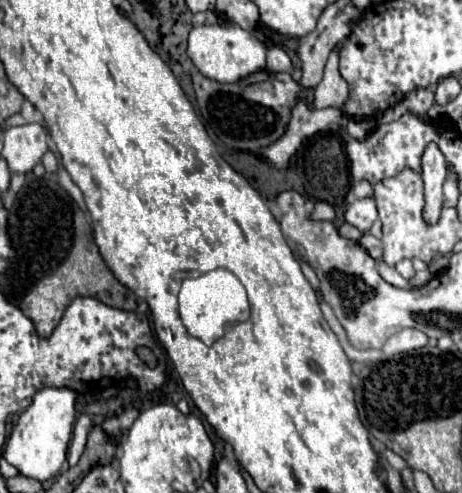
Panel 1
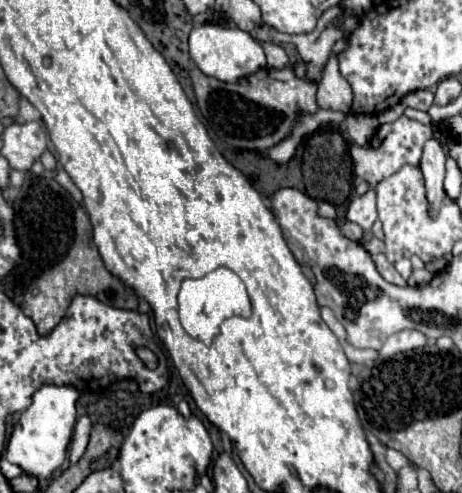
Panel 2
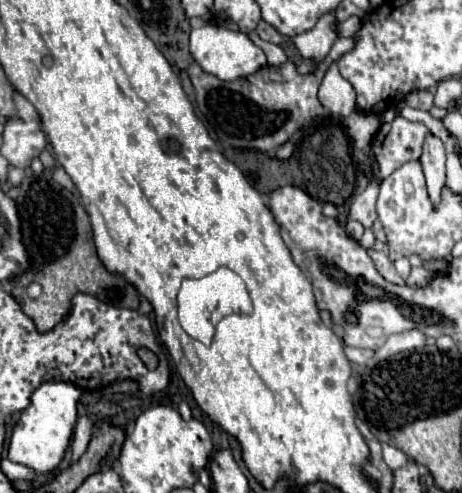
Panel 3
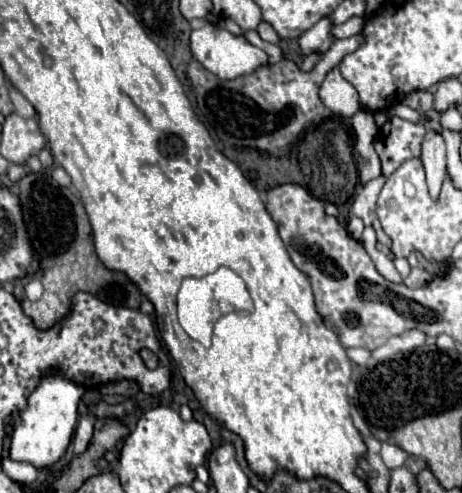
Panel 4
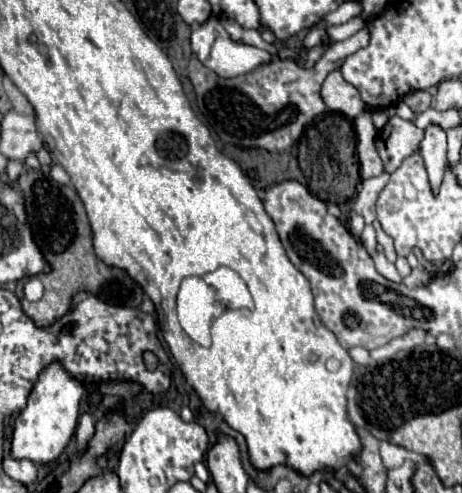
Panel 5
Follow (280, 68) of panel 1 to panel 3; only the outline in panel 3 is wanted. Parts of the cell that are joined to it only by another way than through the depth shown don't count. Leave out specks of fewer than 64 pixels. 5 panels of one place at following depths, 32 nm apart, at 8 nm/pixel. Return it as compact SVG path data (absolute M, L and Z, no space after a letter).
M250 32L250 38L252 38L252 42L256 42L256 44L264 50L264 54L266 54L270 66L280 66L280 64L284 64L284 62L288 60L286 54L284 54L284 50L282 50L278 44L272 44L272 42L264 42L264 40L260 40L260 38L256 36L256 32Z

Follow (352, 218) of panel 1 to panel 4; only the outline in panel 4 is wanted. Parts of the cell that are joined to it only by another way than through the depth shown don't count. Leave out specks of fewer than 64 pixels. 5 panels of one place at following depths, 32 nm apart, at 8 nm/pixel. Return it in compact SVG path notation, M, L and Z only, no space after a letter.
M378 176L374 180L370 180L364 188L360 188L354 196L354 202L352 202L352 214L356 218L360 218L364 222L364 226L372 226L374 218L376 218L376 200L378 200L378 194L380 194L380 188L384 186L384 176Z

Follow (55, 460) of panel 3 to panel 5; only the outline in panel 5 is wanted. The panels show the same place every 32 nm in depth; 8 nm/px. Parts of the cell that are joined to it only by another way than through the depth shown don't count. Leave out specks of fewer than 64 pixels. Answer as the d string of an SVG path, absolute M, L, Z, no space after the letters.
M50 364L40 374L34 390L28 396L28 406L20 412L16 424L14 424L14 436L12 436L12 448L10 454L16 460L32 460L34 464L48 464L54 462L64 448L68 446L70 438L76 432L78 424L78 406L80 398L84 394L84 386L76 382L60 364Z

